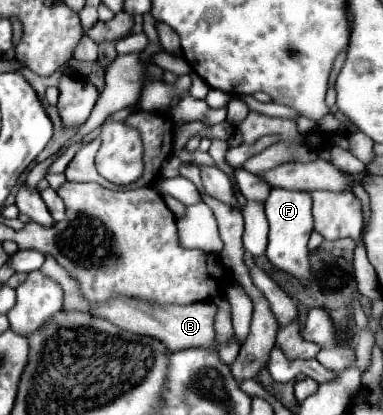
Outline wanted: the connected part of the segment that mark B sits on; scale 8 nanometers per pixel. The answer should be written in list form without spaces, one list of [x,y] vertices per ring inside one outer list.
[[[46,255],[44,265],[40,267],[40,271],[54,279],[56,283],[62,285],[64,289],[64,309],[68,311],[86,311],[104,319],[110,319],[114,325],[118,325],[124,331],[136,333],[136,335],[146,335],[152,337],[156,341],[160,341],[170,353],[182,351],[182,349],[194,349],[194,347],[206,347],[210,351],[214,351],[218,355],[218,359],[226,365],[234,363],[234,359],[238,357],[240,351],[240,343],[236,337],[230,337],[226,343],[218,341],[216,329],[214,329],[214,319],[216,319],[217,306],[213,302],[200,302],[187,306],[178,305],[150,305],[150,303],[138,303],[134,299],[112,299],[110,303],[104,305],[92,305],[86,303],[86,299],[82,299],[80,291],[78,291],[78,283],[74,283],[74,279],[70,279],[70,275],[66,275],[66,271],[62,271],[62,267],[56,263],[56,259],[52,255]]]

